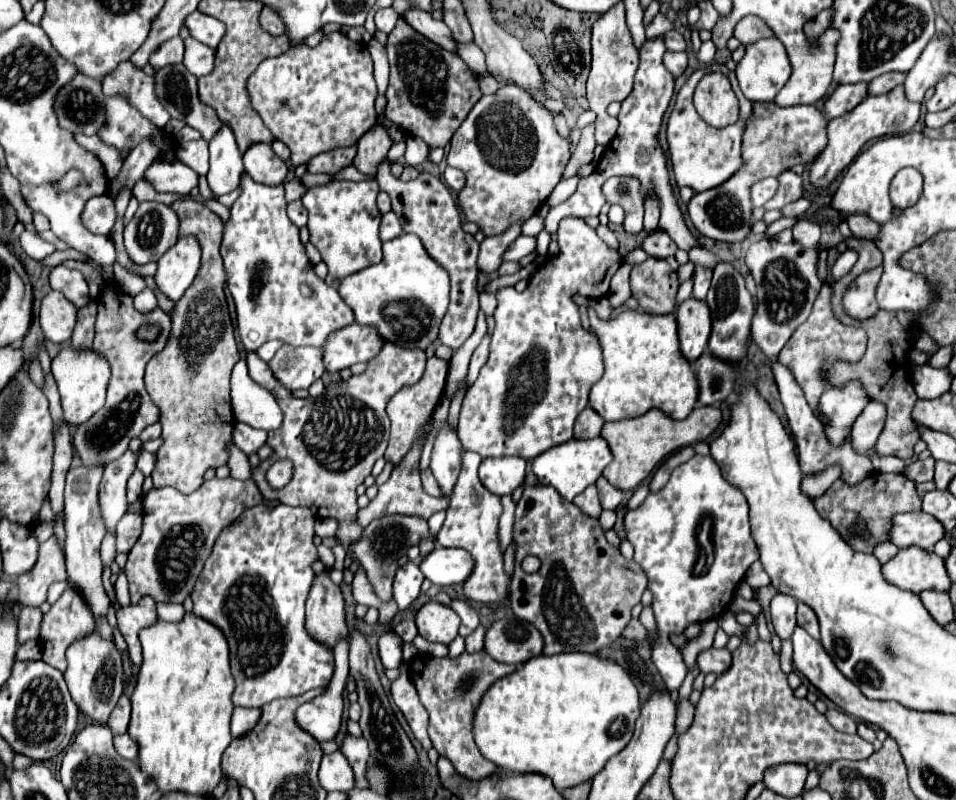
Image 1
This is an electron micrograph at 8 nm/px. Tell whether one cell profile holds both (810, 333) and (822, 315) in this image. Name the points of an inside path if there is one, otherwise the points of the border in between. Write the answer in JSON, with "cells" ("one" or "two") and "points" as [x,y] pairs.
{"cells":"one","points":[[813,324]]}

